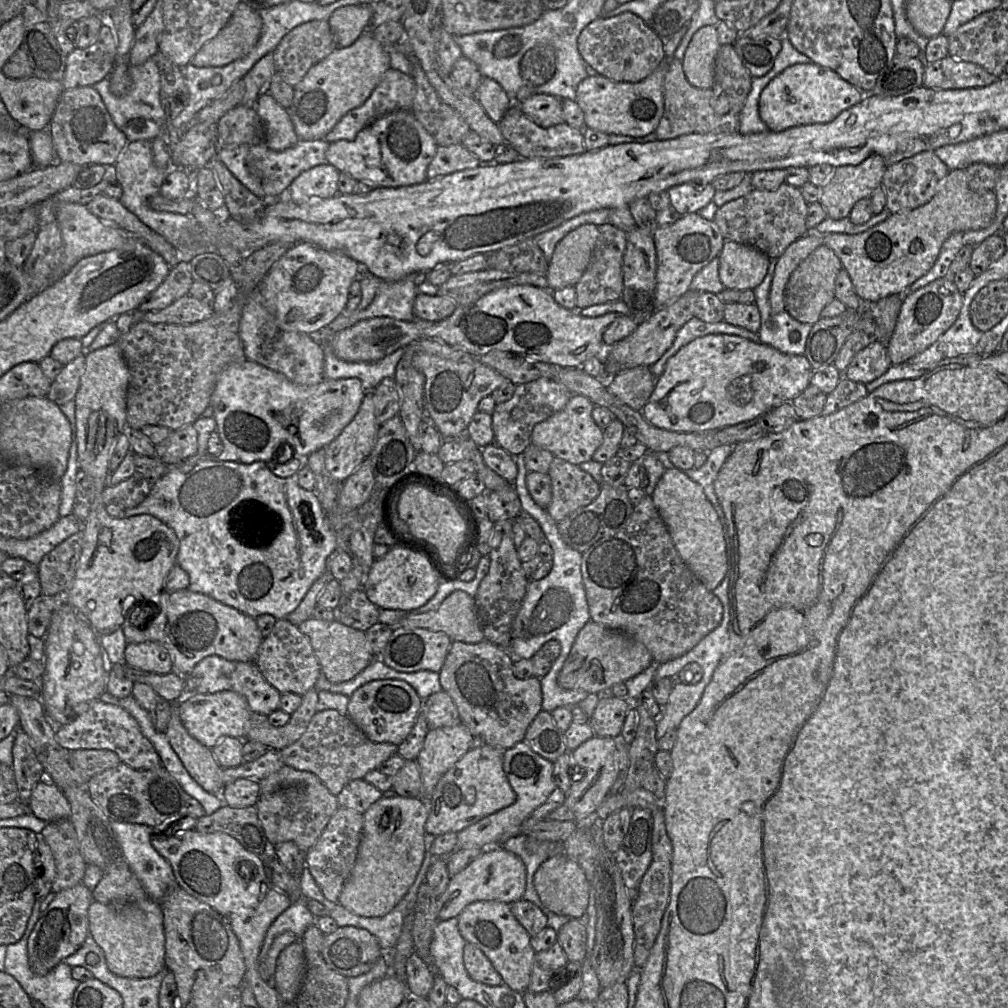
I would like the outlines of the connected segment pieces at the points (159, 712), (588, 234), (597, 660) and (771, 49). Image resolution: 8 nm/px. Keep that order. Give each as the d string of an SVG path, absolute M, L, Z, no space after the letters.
M134 682L132 695L150 715L154 728L165 733L171 715L172 703L158 695L151 686Z
M585 223L557 243L545 274L549 290L577 284L589 264L598 235L599 226Z
M589 620L578 633L557 682L564 689L596 694L640 674L652 661L651 653L642 643L621 631Z
M739 36L733 46L751 76L758 78L772 69L782 49L782 42L779 38L770 36L761 38Z

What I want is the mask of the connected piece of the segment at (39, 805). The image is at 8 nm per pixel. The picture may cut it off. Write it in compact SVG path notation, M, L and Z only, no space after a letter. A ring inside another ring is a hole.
M47 778L34 786L28 805L35 817L46 822L69 819L71 814L71 806L62 790Z

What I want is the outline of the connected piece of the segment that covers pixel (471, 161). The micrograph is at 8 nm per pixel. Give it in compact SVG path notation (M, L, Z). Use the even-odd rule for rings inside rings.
M461 143L438 145L427 167L426 179L435 179L456 171L472 169L479 164L479 159Z

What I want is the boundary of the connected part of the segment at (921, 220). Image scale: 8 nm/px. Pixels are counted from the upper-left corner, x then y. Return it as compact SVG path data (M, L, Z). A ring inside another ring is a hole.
M954 169L939 183L936 194L928 203L893 213L883 222L859 234L825 235L824 244L840 259L842 268L848 272L855 292L864 304L873 303L906 291L932 268L949 236L989 227L996 212L995 191L974 192L967 183L966 169Z

